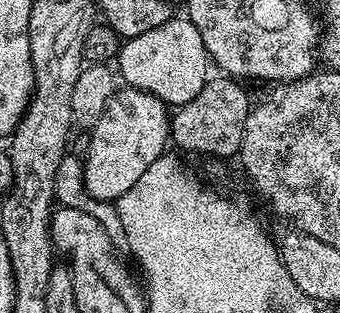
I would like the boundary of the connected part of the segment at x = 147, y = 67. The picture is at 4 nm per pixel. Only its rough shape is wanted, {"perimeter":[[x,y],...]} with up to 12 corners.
{"perimeter":[[186,16],[131,35],[116,57],[125,85],[174,108],[210,76]]}

